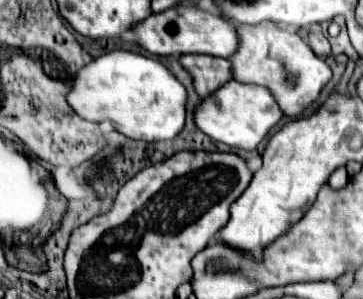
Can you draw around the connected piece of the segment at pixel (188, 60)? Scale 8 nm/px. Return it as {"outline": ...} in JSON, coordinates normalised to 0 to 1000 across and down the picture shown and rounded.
{"outline":[[[515,181],[515,187],[499,187],[499,214],[532,254],[537,301],[554,328],[581,321],[592,301],[603,301],[614,281],[636,268],[636,207],[620,194]]]}

